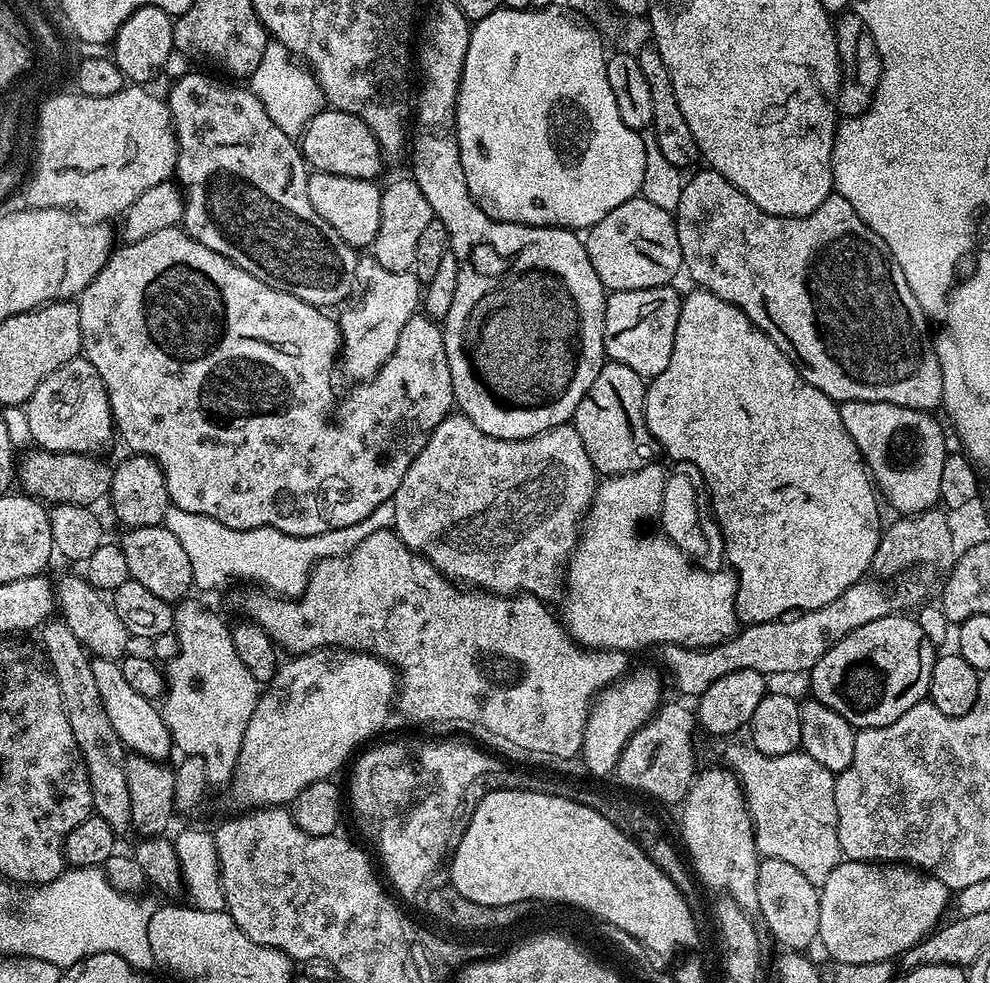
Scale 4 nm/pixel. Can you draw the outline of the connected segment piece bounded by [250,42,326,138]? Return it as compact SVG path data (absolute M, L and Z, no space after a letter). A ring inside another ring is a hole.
M270 42L266 46L266 54L262 54L262 62L258 62L258 70L250 78L250 87L257 98L266 106L266 114L270 114L278 130L293 138L299 137L308 124L325 107L324 92L320 83L303 63L288 64L290 53L286 46Z

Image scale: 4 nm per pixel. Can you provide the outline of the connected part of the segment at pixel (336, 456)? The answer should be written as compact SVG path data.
M183 227L158 230L142 242L125 243L124 248L117 247L109 256L106 266L78 297L80 321L82 322L82 356L83 359L98 370L102 382L108 391L108 401L112 407L112 422L115 431L128 443L127 451L137 456L149 456L162 470L166 478L166 490L173 508L190 510L190 514L206 514L230 526L234 530L254 530L255 528L273 528L282 530L282 534L291 536L321 536L330 530L342 530L362 522L382 502L395 496L410 462L426 446L430 434L449 416L454 408L454 390L450 382L450 362L446 362L446 342L444 329L430 316L417 314L402 326L402 338L394 354L370 380L355 385L356 388L344 400L340 408L340 417L336 421L328 420L332 416L332 403L336 392L332 389L332 371L337 371L338 357L342 352L340 326L335 319L328 317L323 308L315 308L294 294L286 294L274 286L266 286L254 274L246 274L242 266L222 258L214 250L202 246L193 236L188 235Z

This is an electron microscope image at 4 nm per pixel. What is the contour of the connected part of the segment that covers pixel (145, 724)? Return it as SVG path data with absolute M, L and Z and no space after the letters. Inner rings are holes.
M93 657L91 666L108 719L112 722L112 728L114 728L126 748L135 755L146 756L152 759L163 757L164 750L172 750L174 746L172 735L165 724L163 713L153 701L135 693L127 685L119 663L110 659Z

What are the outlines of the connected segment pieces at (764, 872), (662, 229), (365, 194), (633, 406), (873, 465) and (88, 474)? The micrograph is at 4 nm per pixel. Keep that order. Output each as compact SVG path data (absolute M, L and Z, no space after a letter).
M764 858L758 866L756 889L759 919L764 919L769 934L781 944L781 949L808 950L811 944L817 943L820 893L810 878L805 878L795 866L790 866L790 862L782 862L782 858Z
M641 196L610 210L601 222L587 231L584 241L595 273L607 291L665 287L683 267L673 213Z
M313 171L308 177L306 194L310 198L310 206L314 206L314 210L318 210L318 214L322 214L338 234L342 234L348 245L363 250L372 245L382 222L382 188L378 185L376 180Z
M606 362L578 402L570 423L578 430L578 438L582 438L582 446L586 446L586 454L601 477L621 476L657 463L658 445L646 426L645 391L645 377L634 374L625 364Z
M846 400L839 410L842 426L854 438L879 495L888 499L896 514L913 516L940 504L942 462L946 462L950 445L944 441L944 428L932 412L873 400Z
M35 450L24 456L24 461L18 464L18 484L21 484L27 495L43 502L45 505L53 504L82 504L96 506L100 499L107 497L112 491L112 468L100 461L101 457L96 454L83 452L46 452Z

